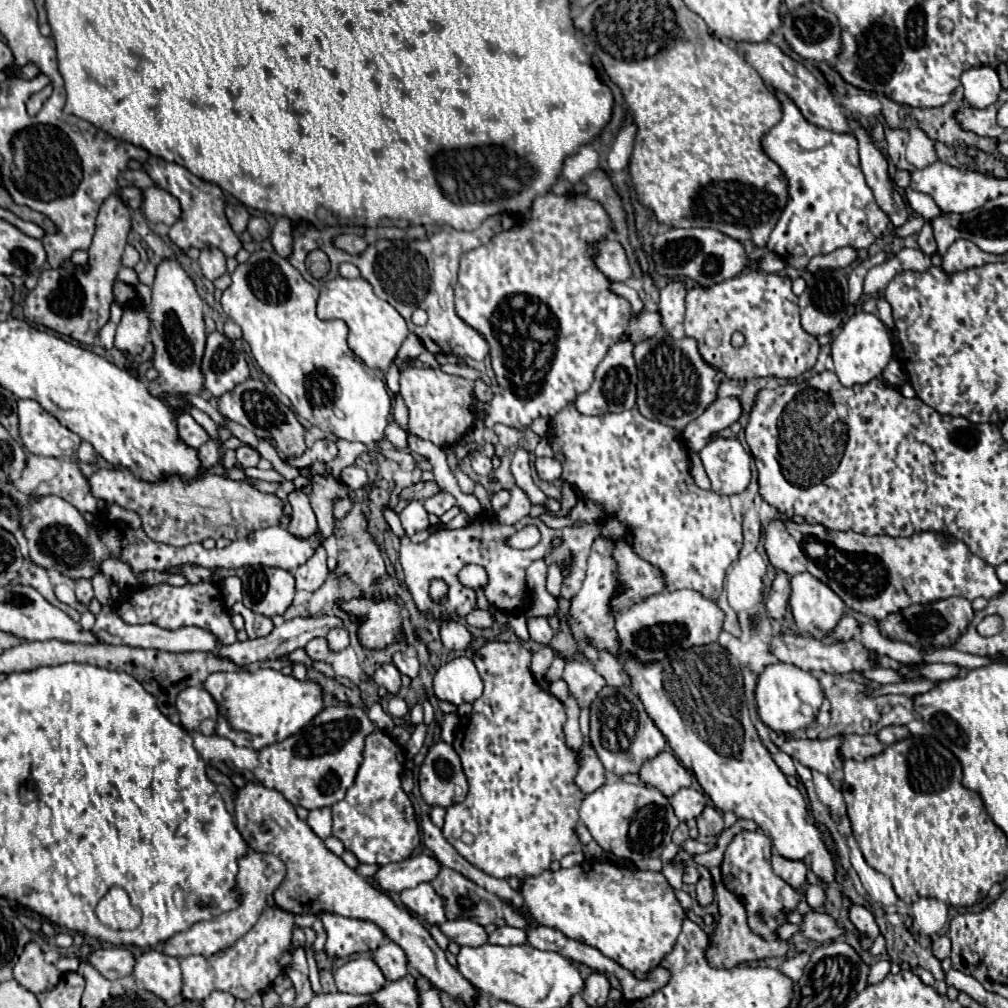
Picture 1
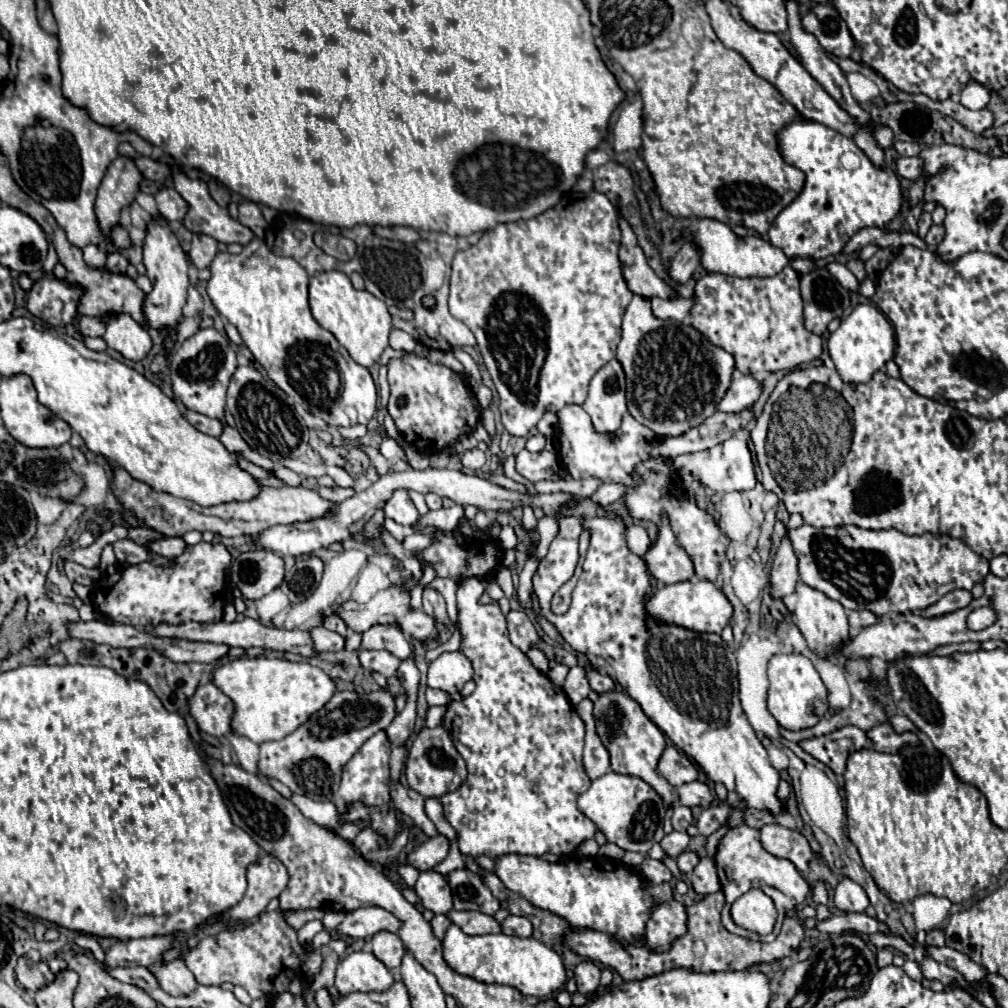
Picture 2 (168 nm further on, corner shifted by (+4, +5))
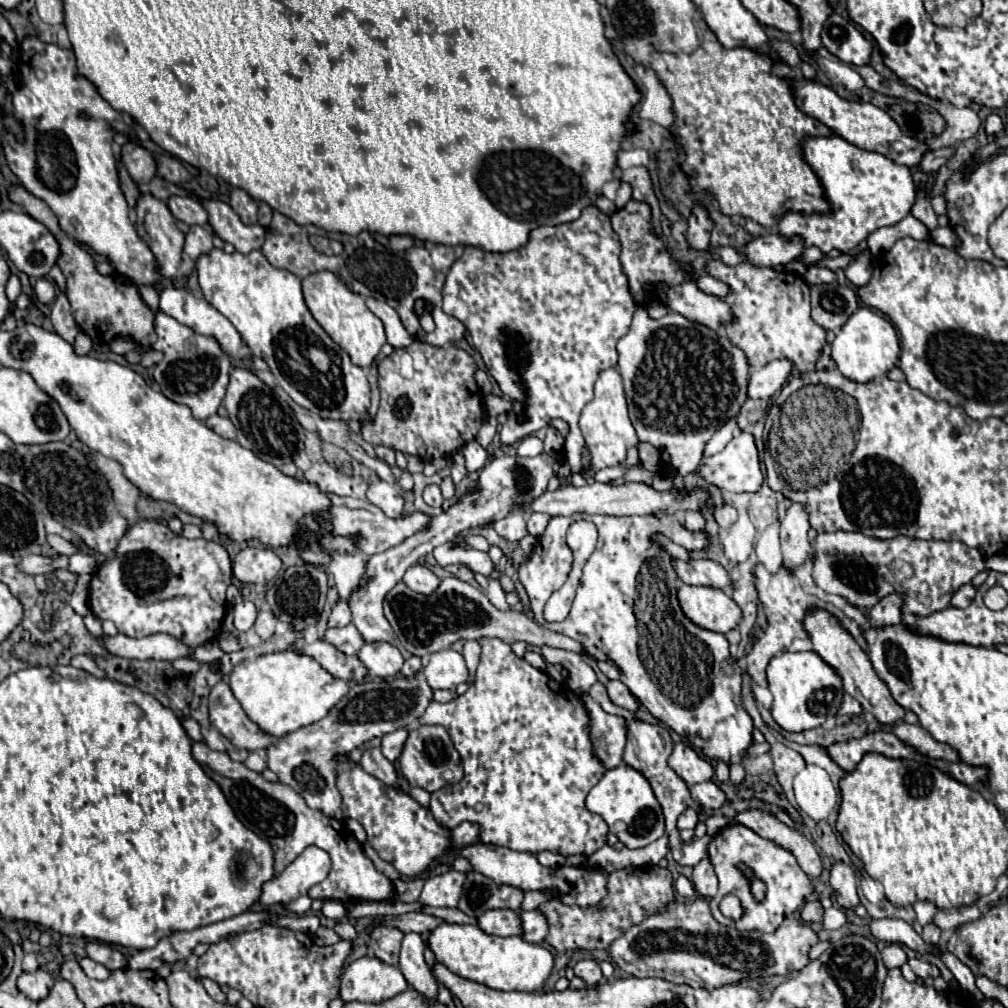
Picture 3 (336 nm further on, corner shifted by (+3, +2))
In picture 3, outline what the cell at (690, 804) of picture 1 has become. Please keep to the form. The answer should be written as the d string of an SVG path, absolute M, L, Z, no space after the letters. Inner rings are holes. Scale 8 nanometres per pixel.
M705 781L705 783L697 783L693 787L689 787L693 801L707 809L707 811L717 811L723 803L725 803L725 795L723 791L713 783L713 781Z

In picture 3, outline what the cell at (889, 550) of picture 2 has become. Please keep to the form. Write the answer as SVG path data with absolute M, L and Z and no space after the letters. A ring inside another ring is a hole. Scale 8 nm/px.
M835 531L835 533L819 533L817 539L813 539L813 581L817 587L821 587L825 593L835 593L843 597L847 603L851 603L857 609L871 609L875 607L885 595L891 595L897 591L901 599L905 599L905 615L931 615L935 611L941 611L949 607L949 601L953 593L965 585L971 583L971 579L985 571L985 559L977 549L967 547L961 541L923 541L923 539L911 539L907 535L897 535L893 539L873 539L863 533L853 531ZM895 563L909 563L913 567L913 575L907 579L895 577Z

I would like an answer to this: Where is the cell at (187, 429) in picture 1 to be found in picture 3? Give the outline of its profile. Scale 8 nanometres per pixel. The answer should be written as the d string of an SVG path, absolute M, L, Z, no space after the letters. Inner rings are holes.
M211 415L209 419L205 419L205 425L209 429L213 429L217 435L225 437L225 439L235 439L235 427L227 417L219 417L219 415Z

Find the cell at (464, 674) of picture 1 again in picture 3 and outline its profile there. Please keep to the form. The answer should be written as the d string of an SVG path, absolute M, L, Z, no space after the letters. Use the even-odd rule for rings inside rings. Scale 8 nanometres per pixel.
M453 649L433 653L429 657L429 663L425 665L425 677L429 687L433 689L455 691L459 683L467 681L467 667L463 655Z

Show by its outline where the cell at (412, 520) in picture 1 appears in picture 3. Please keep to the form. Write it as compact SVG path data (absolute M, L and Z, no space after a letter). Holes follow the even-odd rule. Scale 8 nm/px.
M377 479L369 485L367 499L373 505L377 505L385 515L389 515L391 519L399 519L401 515L405 515L405 499L399 493L397 485L389 485L389 483Z

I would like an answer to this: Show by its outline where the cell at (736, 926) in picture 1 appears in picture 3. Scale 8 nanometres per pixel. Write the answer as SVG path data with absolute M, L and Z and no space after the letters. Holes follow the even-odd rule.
M699 897L693 903L673 901L665 905L665 911L649 915L649 919L625 931L621 939L615 939L607 953L633 977L663 977L673 983L715 989L727 983L799 971L809 963L809 949L817 941L817 933L795 917L787 917L775 933L739 933L719 925L709 911L707 899Z

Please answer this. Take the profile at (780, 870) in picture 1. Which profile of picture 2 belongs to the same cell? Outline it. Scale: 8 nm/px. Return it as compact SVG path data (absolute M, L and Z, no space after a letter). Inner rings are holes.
M766 824L760 828L762 846L780 858L790 860L802 874L808 870L812 860L812 848L800 830L790 830L780 824Z

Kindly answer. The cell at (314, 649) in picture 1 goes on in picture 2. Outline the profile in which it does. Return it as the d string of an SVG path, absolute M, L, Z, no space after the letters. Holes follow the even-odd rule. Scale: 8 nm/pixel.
M324 626L314 628L310 634L312 634L312 640L314 640L318 652L340 652L346 646L346 638L344 636L340 636L338 632L326 630Z

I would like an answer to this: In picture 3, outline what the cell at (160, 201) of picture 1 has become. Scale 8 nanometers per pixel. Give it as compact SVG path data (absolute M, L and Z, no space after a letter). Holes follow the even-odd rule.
M169 197L167 205L175 219L187 225L207 225L207 211L201 207L199 201L191 197Z

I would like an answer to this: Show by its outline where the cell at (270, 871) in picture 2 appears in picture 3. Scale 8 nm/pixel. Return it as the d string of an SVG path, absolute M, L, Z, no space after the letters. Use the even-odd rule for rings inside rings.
M307 847L283 873L263 885L259 905L269 909L279 903L287 903L305 895L309 887L323 881L329 873L329 855L319 847Z

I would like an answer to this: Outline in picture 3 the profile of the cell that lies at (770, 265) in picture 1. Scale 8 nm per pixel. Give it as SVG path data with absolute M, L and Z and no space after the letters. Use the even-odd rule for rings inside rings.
M777 233L755 237L749 243L745 243L745 247L741 249L741 253L747 257L747 261L753 263L755 267L787 265L803 251L805 251L805 247L799 237L783 239Z

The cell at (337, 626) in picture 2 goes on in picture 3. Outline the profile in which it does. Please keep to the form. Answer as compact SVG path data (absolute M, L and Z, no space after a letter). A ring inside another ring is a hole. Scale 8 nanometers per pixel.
M339 601L329 615L329 627L345 627L349 623L351 623L351 609L345 601Z

